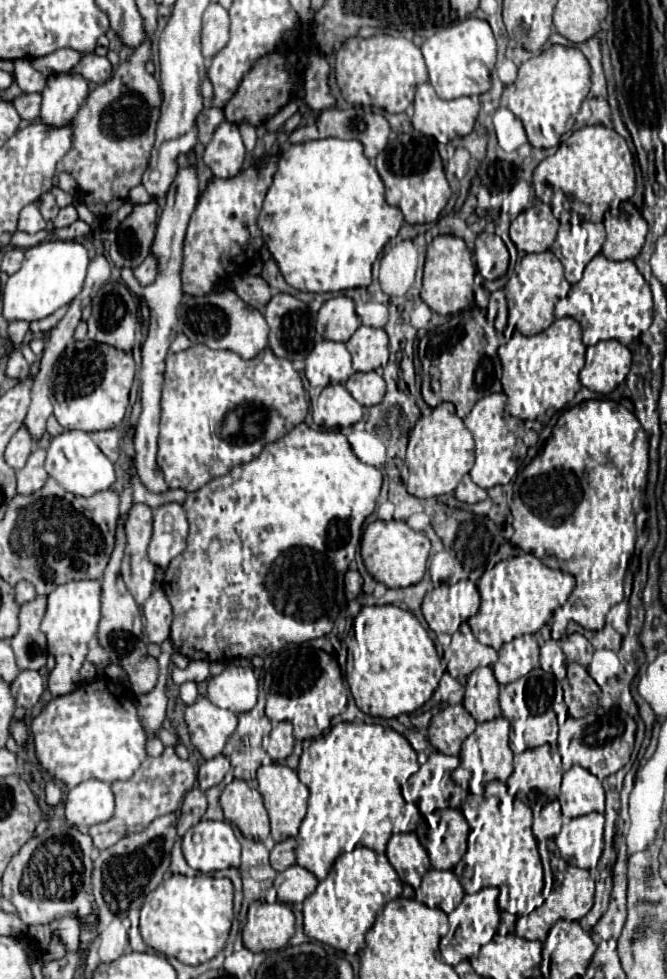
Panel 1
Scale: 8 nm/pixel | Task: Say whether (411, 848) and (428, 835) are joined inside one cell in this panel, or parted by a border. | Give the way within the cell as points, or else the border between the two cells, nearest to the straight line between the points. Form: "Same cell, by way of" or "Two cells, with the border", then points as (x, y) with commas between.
Two cells, with the border (415, 832), (420, 844), (428, 853), (431, 867)

